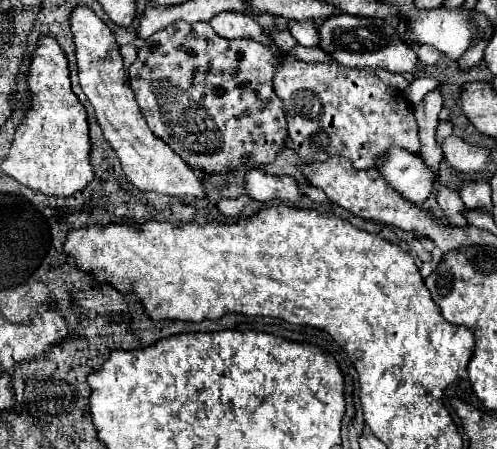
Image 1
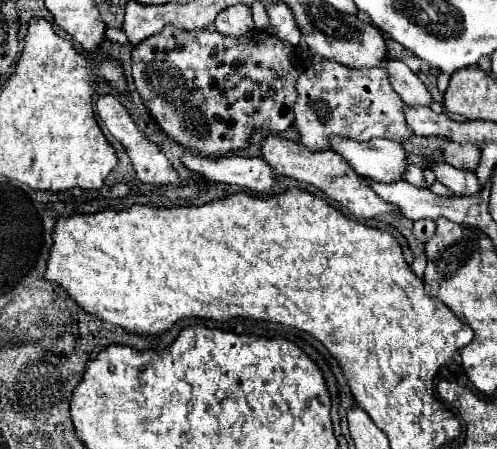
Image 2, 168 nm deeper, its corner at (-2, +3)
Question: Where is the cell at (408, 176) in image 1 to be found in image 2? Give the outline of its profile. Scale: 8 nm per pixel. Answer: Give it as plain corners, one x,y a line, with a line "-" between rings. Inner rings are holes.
331,139
331,151
341,155
361,177
391,183
403,179
407,161
401,143
391,139

